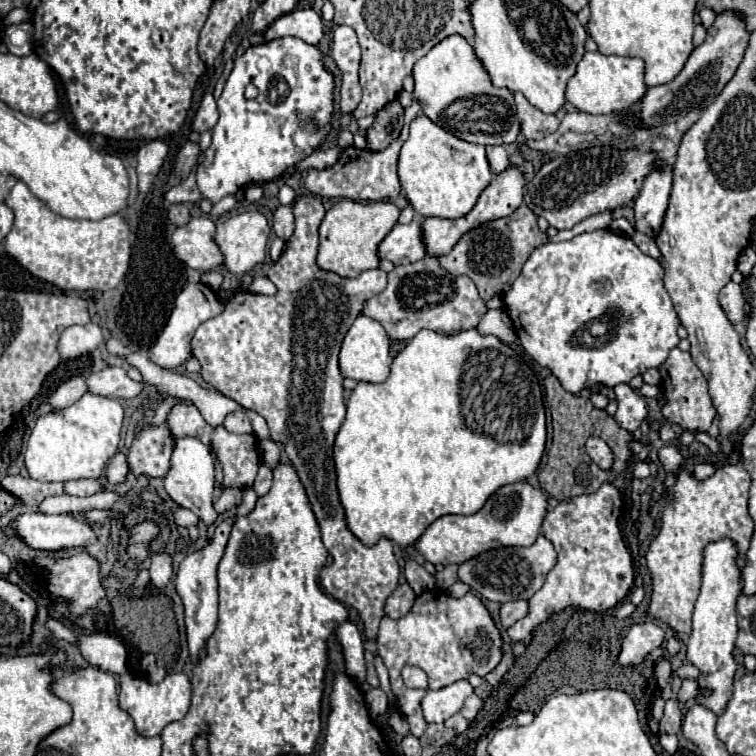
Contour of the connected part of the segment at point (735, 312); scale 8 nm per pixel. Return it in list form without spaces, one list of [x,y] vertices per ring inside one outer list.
[[[726,283],[720,291],[720,305],[724,309],[724,313],[728,315],[728,319],[736,325],[742,323],[746,319],[744,313],[744,297],[742,297],[742,289],[736,283]]]

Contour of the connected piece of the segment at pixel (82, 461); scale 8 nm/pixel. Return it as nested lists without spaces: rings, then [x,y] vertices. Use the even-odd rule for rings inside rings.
[[[86,393],[80,401],[76,401],[70,407],[48,411],[46,415],[38,417],[26,445],[26,469],[32,479],[48,481],[48,483],[72,481],[72,479],[84,479],[84,477],[102,477],[108,461],[114,457],[118,449],[120,429],[122,429],[122,405],[110,397]]]

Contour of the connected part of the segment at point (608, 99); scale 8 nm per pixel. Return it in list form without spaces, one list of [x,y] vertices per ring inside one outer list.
[[[586,53],[578,63],[576,75],[568,81],[566,99],[584,113],[608,115],[616,111],[628,111],[636,107],[646,95],[648,87],[644,83],[644,61],[640,57],[618,57],[602,53]]]

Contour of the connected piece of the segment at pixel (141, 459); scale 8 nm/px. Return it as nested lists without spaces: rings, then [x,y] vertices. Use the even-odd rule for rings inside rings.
[[[144,425],[128,451],[128,465],[136,475],[142,473],[148,477],[164,477],[170,469],[172,443],[174,441],[166,425],[160,425],[156,429]]]

